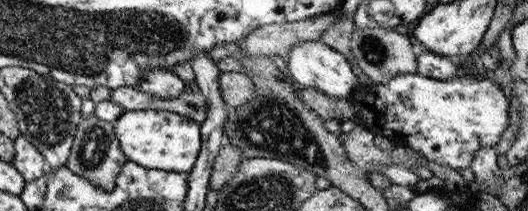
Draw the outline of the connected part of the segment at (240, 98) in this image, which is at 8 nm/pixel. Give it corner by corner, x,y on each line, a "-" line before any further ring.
220,72
219,86
222,99
224,99
228,106
240,108
240,106
252,102
252,95
255,93
255,85
248,74

